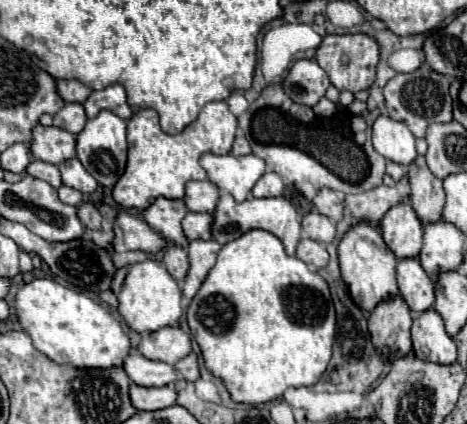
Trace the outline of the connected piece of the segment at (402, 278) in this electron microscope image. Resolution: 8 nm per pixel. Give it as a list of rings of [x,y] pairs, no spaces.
[[[416,257],[398,259],[398,289],[412,313],[422,313],[434,303],[434,283]]]

